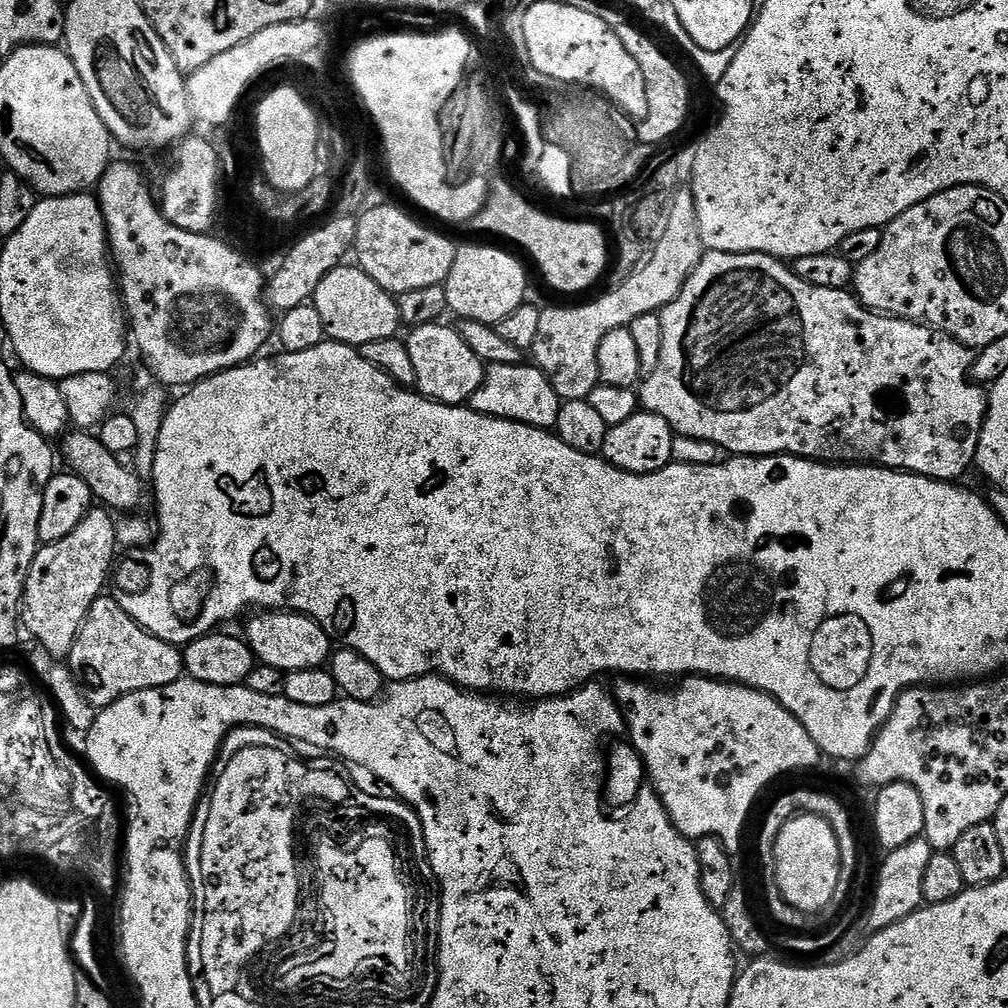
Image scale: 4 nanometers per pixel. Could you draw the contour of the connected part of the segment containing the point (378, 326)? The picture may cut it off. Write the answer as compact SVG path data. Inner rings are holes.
M358 266L346 267L330 270L316 290L314 303L318 314L322 314L325 337L337 344L359 346L397 335L402 325L393 293L378 286Z

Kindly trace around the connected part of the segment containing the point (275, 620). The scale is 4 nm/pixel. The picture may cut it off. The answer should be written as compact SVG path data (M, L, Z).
M264 610L248 618L246 639L259 663L274 666L286 674L294 670L323 668L329 663L334 641L318 621L287 610Z

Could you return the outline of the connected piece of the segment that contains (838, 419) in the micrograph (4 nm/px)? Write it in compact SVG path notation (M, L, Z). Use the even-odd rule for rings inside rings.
M705 251L700 257L698 266L690 274L688 281L682 286L678 298L670 302L665 308L660 309L660 321L662 322L662 354L658 357L658 366L654 369L654 374L643 377L642 383L638 388L640 398L640 408L645 412L653 412L671 426L673 433L677 436L689 436L698 438L702 442L710 442L714 447L723 450L732 456L799 456L806 460L817 462L851 462L856 466L879 466L882 468L894 468L901 472L911 472L918 476L925 476L931 480L942 480L945 482L959 481L959 476L964 476L976 463L976 451L978 442L982 434L984 419L988 413L989 393L981 385L970 379L972 361L974 359L973 349L967 348L962 342L958 342L945 332L937 332L936 329L928 327L926 324L918 324L915 320L901 320L898 316L889 316L865 308L851 291L843 288L819 288L810 286L810 282L802 282L792 272L791 267L785 261L778 260L774 256L767 256L761 252L710 252Z

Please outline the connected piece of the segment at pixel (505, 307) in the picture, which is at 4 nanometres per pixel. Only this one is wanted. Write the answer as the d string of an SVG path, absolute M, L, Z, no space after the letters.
M468 244L465 248L457 247L454 266L450 266L450 274L443 285L449 313L457 312L460 320L486 322L495 326L506 318L506 314L514 314L518 306L525 304L528 276L510 253L500 248L487 248L484 244Z

